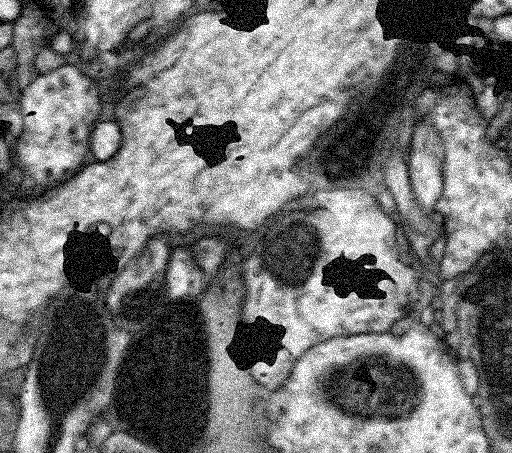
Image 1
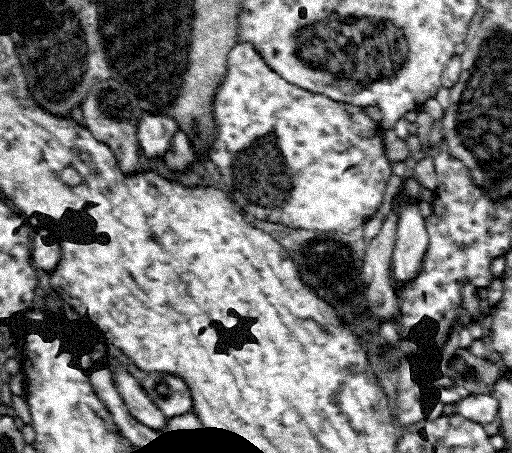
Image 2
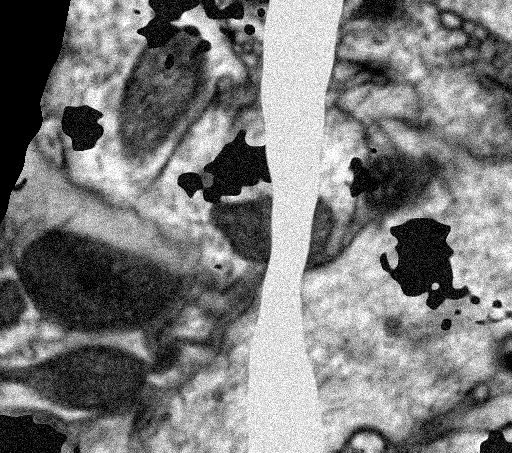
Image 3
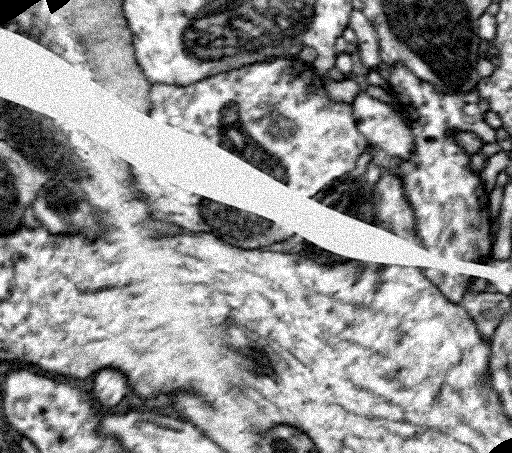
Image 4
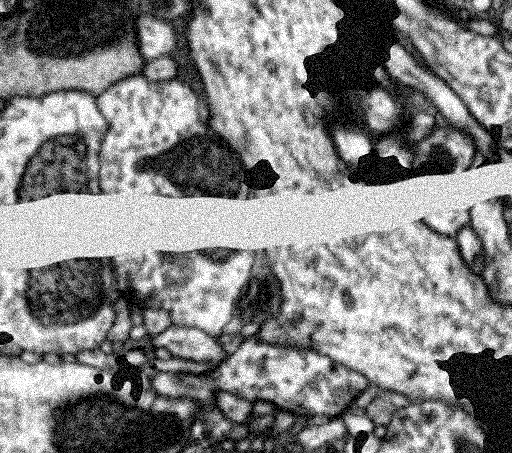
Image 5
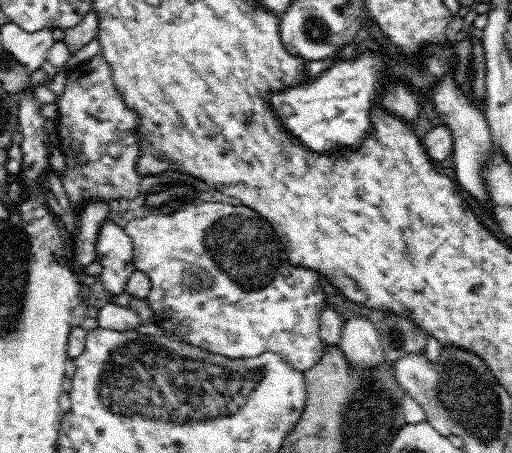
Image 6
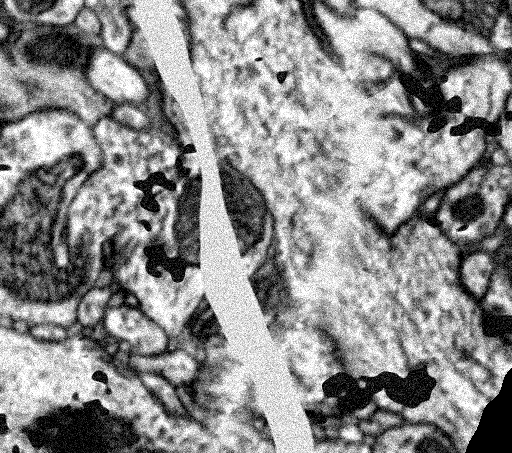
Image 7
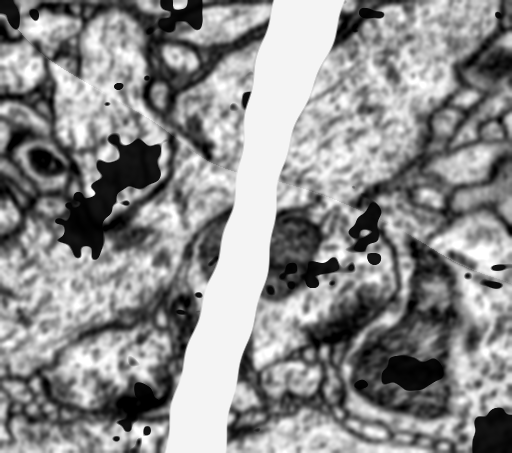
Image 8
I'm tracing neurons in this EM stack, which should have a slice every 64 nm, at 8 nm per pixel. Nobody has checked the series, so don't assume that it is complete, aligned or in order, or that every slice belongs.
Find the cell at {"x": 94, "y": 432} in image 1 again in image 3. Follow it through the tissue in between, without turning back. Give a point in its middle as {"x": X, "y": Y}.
{"x": 47, "y": 329}

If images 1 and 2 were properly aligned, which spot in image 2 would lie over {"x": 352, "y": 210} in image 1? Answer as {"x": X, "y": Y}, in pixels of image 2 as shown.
{"x": 341, "y": 211}

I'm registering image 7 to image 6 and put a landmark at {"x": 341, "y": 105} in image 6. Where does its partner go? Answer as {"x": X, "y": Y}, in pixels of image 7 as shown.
{"x": 413, "y": 155}

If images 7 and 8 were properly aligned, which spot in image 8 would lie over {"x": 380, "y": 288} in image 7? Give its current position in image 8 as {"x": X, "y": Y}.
{"x": 82, "y": 267}

